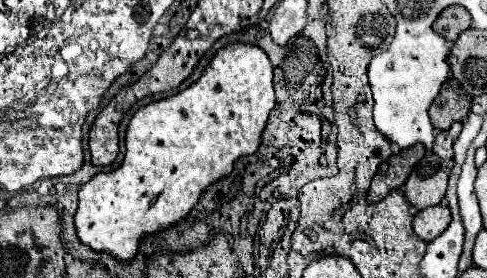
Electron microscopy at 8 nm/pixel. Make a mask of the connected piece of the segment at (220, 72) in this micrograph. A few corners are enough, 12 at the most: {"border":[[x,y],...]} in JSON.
{"border":[[216,51],[134,113],[78,191],[78,239],[130,261],[258,149],[268,55]]}

